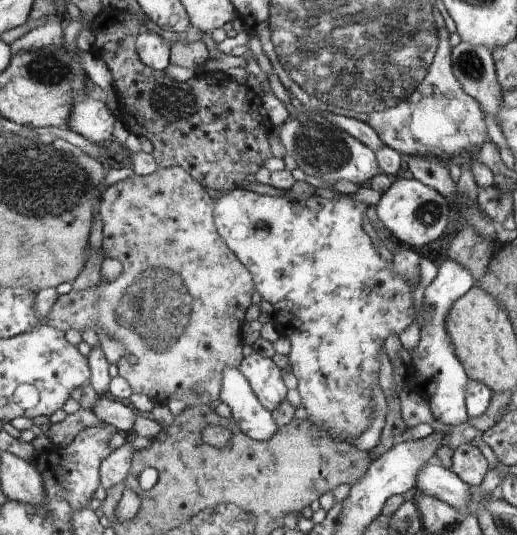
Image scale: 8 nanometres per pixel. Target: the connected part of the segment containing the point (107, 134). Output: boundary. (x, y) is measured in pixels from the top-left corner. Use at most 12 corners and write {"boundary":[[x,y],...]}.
{"boundary":[[84,96],[70,129],[100,145],[113,141],[117,112]]}

